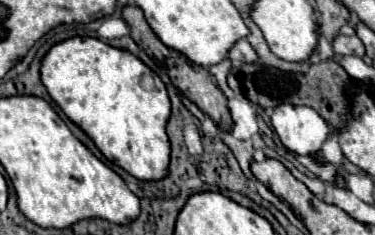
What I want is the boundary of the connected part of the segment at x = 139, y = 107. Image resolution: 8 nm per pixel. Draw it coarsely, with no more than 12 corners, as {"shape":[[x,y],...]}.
{"shape":[[93,36],[49,48],[41,82],[107,160],[167,174],[161,78]]}

